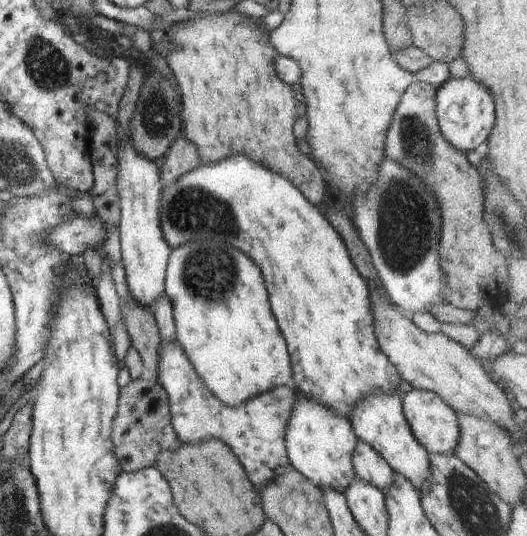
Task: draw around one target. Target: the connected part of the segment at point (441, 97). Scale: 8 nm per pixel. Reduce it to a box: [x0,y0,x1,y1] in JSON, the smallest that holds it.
[435,76,495,152]

